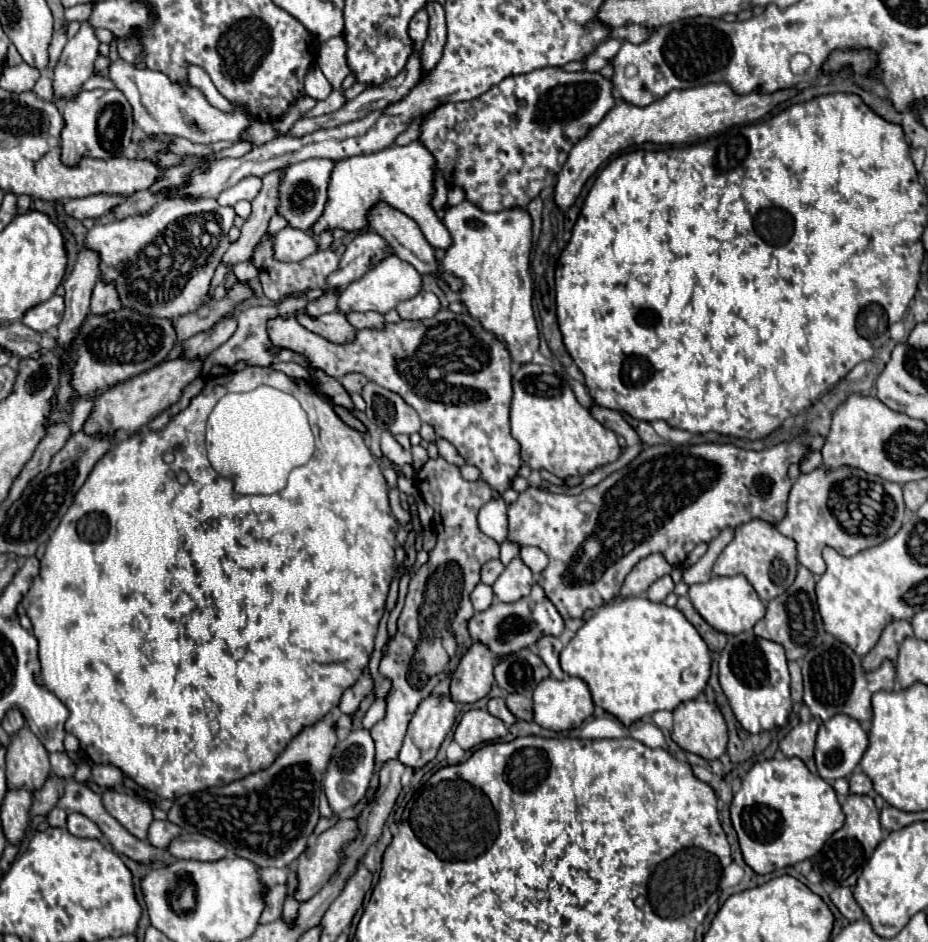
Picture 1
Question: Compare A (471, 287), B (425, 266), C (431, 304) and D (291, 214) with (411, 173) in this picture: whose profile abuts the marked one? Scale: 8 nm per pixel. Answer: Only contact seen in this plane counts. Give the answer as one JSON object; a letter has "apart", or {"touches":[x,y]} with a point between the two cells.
{"A":{"touches":[447,231]},"B":{"touches":[405,215]},"C":"apart","D":{"touches":[326,195]}}

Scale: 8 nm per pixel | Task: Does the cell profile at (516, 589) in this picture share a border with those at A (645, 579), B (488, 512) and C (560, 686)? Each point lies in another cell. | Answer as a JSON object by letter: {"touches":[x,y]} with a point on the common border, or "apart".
{"A":"apart","B":"apart","C":"apart"}

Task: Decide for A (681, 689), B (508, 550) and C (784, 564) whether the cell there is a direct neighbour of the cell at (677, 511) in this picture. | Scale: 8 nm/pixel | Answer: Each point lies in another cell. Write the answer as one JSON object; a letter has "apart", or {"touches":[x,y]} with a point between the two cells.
{"A":{"touches":[606,603]},"B":{"touches":[513,542]},"C":{"touches":[756,519]}}

